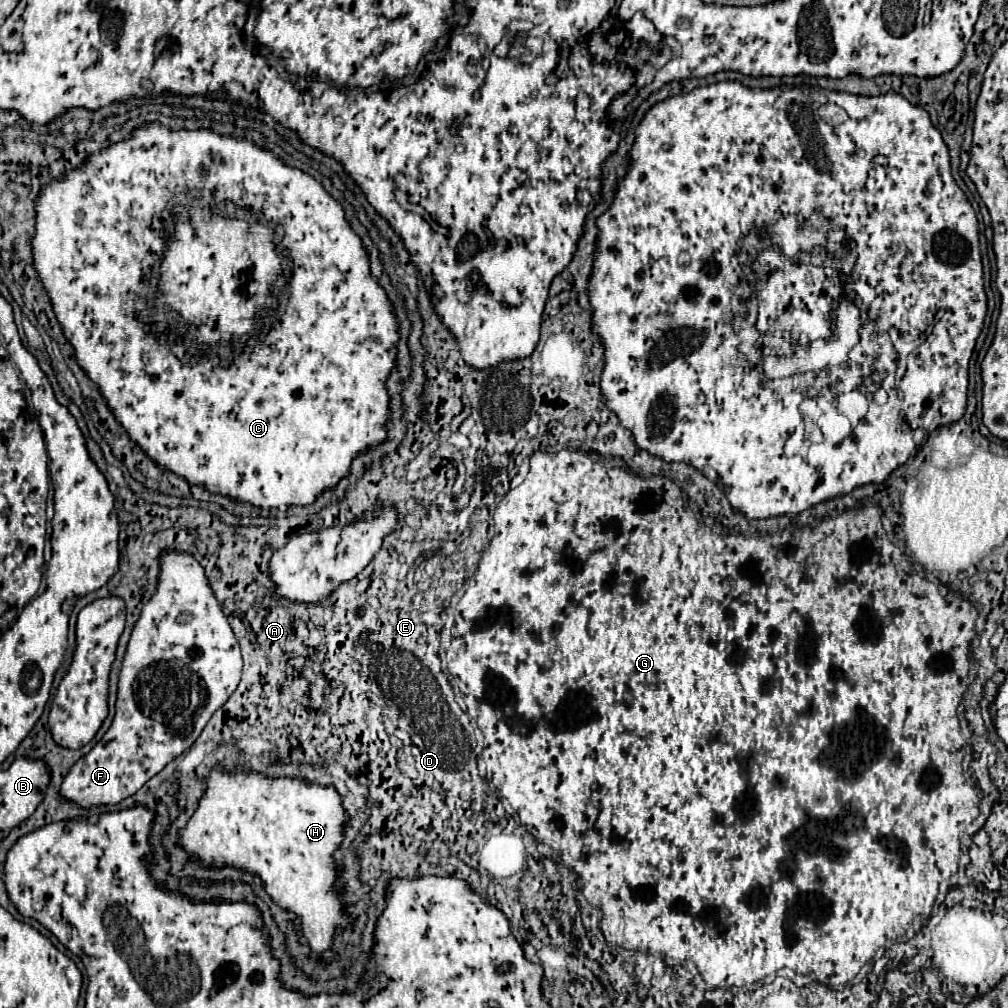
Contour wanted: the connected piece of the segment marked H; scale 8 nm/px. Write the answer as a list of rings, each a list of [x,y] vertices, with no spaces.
[[[237,769],[233,775],[211,771],[207,781],[207,793],[203,795],[199,809],[181,831],[181,843],[187,851],[197,855],[207,865],[235,865],[261,875],[267,893],[285,909],[297,913],[297,923],[303,929],[303,943],[309,943],[313,955],[331,959],[331,943],[337,927],[345,929],[349,915],[335,895],[337,869],[333,863],[333,851],[343,839],[343,825],[347,813],[343,811],[341,797],[333,787],[307,785],[301,779],[267,779],[263,775],[245,773]]]

